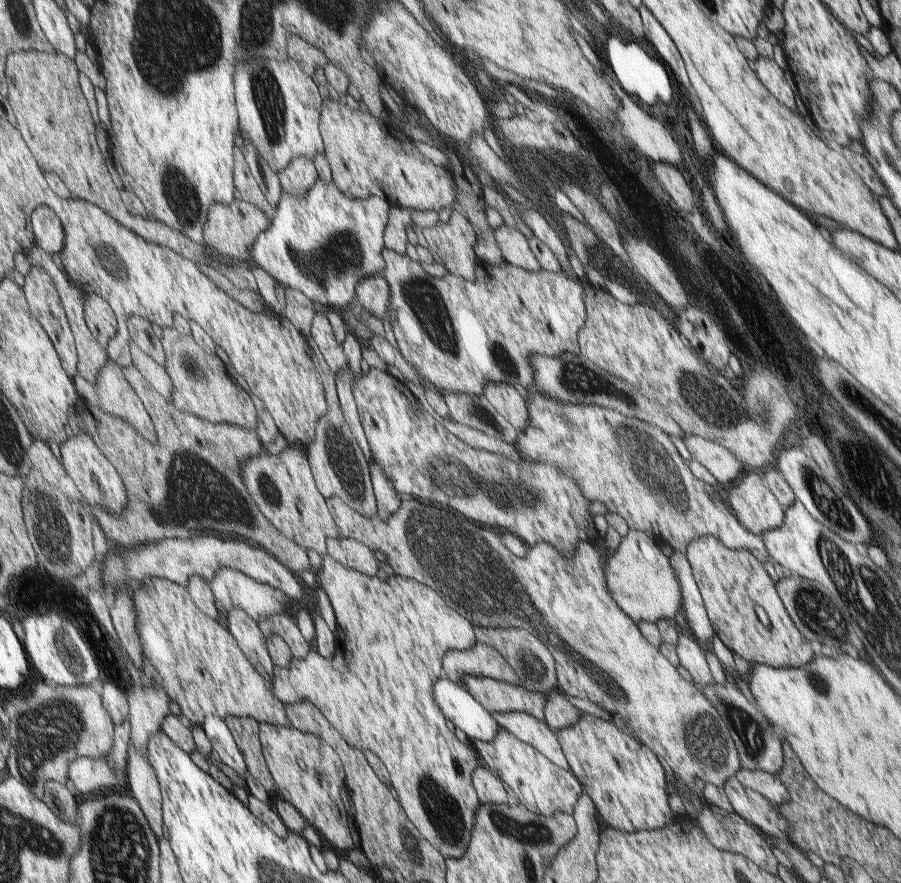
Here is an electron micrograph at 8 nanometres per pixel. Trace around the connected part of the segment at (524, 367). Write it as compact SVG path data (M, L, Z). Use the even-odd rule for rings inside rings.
M389 249L384 251L385 268L383 277L390 287L390 304L388 314L390 316L390 324L394 336L396 338L397 347L402 356L408 361L408 364L422 376L426 378L441 392L466 392L466 394L480 396L485 391L485 387L489 383L506 383L517 387L522 385L527 390L532 389L537 383L537 369L534 364L530 364L530 356L534 354L542 354L542 356L562 356L568 354L580 354L578 332L582 330L586 320L586 312L584 312L584 280L574 280L573 277L566 276L564 270L562 272L550 272L540 269L538 272L530 272L529 269L518 268L517 266L502 262L502 264L487 264L479 260L477 263L477 278L475 281L466 280L465 277L456 276L455 274L446 274L442 278L430 276L425 272L422 264L410 259L406 253L398 253Z

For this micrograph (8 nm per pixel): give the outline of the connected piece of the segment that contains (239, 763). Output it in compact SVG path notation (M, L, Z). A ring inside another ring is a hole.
M210 715L203 727L212 739L212 744L221 760L234 768L238 774L242 774L246 780L247 773L251 774L250 766L248 766L246 754L242 752L242 748L240 748L227 720Z

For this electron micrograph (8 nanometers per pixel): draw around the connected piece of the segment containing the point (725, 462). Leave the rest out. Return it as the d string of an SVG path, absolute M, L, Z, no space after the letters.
M685 434L682 439L691 458L702 464L714 476L717 485L734 480L740 474L740 470L744 469L736 460L736 456L717 442L690 434Z

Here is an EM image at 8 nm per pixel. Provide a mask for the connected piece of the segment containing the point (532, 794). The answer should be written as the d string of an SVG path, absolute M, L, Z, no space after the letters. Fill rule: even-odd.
M501 728L492 742L474 740L479 758L493 773L498 773L510 785L514 802L522 803L530 812L542 816L556 816L558 812L573 815L582 794L580 778L570 769L554 764L544 753L538 752L533 745L526 744L514 733Z

